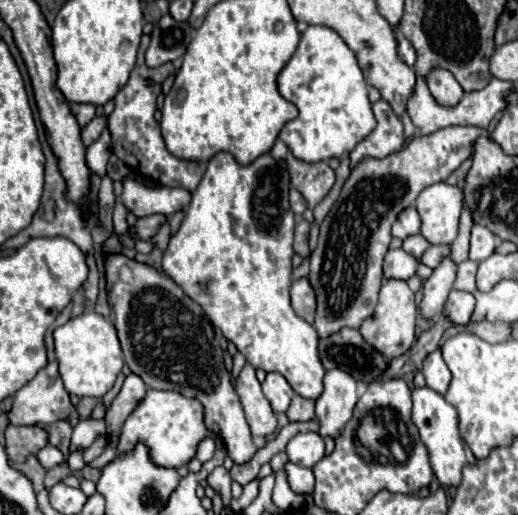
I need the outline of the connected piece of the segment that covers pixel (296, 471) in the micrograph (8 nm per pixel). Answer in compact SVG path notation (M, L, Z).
M287 462L285 464L285 472L287 472L287 480L289 480L289 486L291 486L293 492L305 494L305 492L311 492L313 490L315 476L313 476L313 470L311 468L305 468L305 466L297 466L297 464Z

